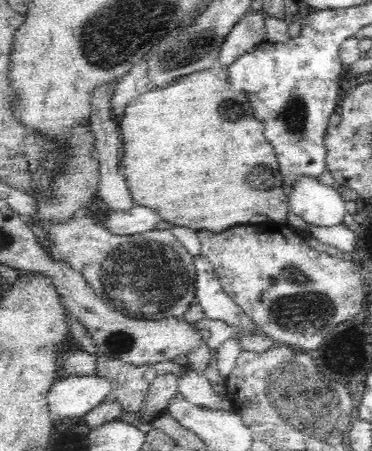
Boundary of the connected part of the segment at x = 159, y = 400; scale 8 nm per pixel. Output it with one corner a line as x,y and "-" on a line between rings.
163,374
150,383
139,418
132,423
133,426
151,422
165,411
168,400
178,392
176,379
175,374

